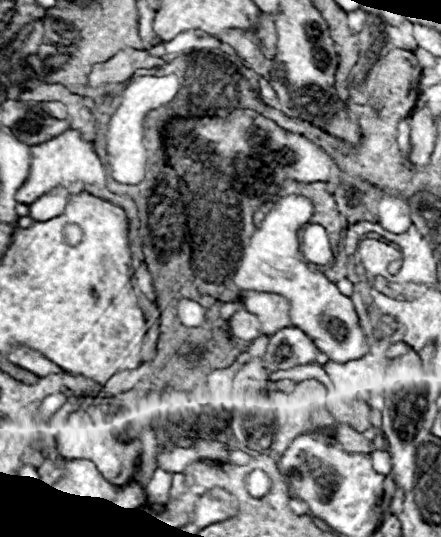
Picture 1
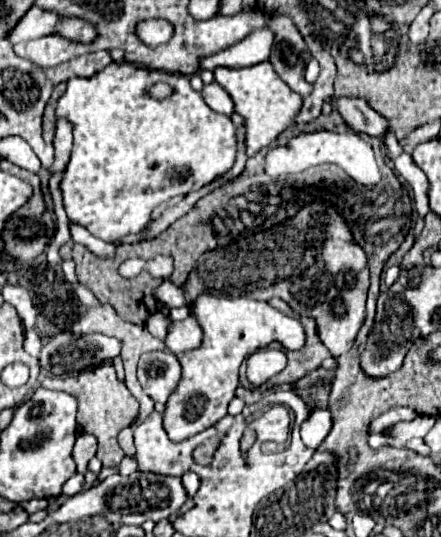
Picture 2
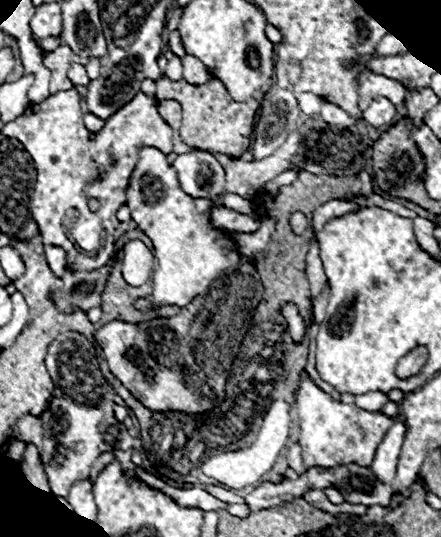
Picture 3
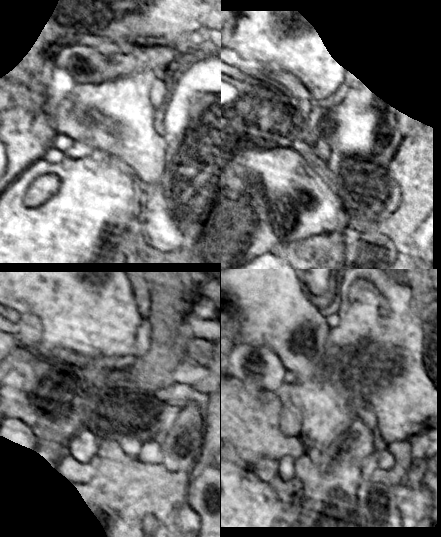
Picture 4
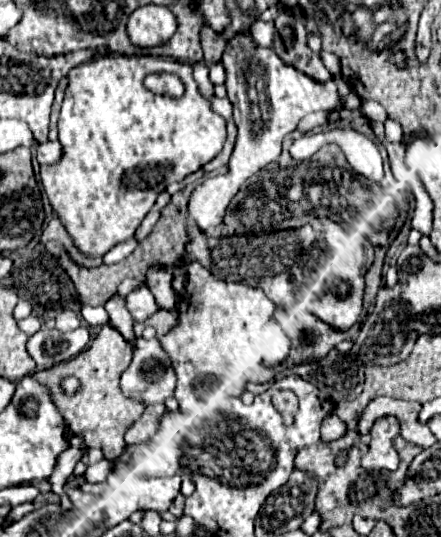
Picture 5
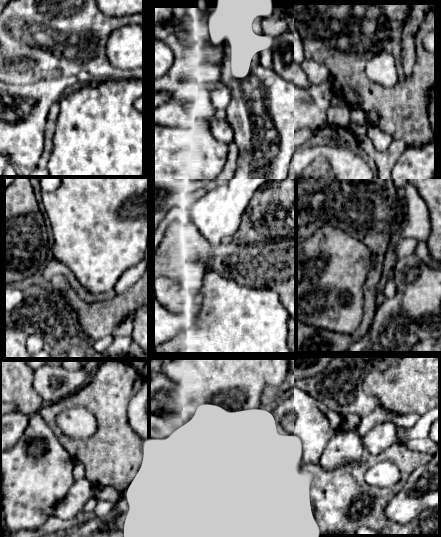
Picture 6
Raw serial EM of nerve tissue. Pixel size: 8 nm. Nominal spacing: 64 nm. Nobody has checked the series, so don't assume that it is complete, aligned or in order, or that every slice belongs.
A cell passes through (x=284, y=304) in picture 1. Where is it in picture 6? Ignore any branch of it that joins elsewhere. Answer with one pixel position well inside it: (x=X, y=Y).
(x=167, y=291)

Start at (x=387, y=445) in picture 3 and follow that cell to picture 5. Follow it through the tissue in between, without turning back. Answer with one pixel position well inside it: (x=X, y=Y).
(x=263, y=31)

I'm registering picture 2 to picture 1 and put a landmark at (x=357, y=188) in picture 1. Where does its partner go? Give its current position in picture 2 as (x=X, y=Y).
(x=332, y=387)

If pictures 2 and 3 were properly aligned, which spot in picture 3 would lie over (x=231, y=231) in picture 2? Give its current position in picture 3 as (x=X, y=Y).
(x=259, y=327)

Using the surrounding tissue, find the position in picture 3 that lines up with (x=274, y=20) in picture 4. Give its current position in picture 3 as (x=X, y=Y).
(x=164, y=536)

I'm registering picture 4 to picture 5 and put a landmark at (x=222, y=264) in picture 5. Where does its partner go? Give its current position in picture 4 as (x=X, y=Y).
(x=217, y=254)

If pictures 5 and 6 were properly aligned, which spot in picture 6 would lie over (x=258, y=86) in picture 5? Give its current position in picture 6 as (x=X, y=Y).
(x=261, y=108)

